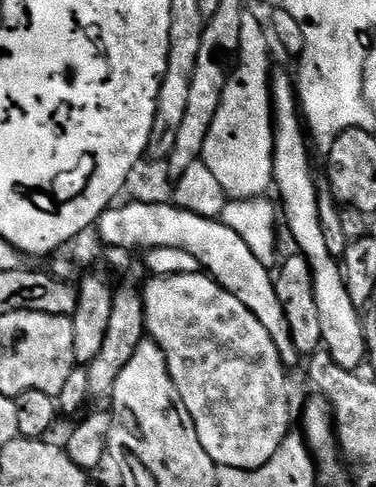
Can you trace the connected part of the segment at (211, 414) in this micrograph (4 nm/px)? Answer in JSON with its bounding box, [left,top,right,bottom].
[143,273,292,469]

